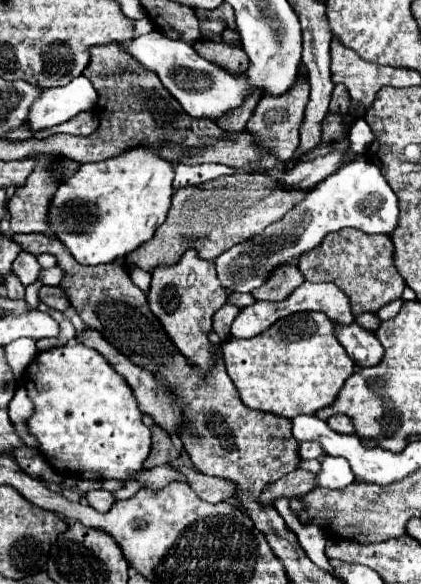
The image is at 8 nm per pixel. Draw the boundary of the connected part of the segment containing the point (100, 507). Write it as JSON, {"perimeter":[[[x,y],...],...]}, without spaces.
{"perimeter":[[[89,490],[85,498],[89,506],[93,506],[97,512],[107,512],[115,502],[115,496],[109,490]]]}

